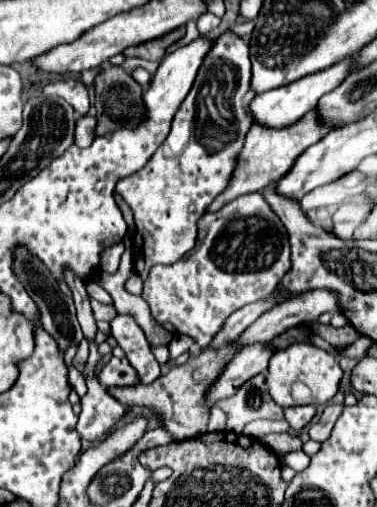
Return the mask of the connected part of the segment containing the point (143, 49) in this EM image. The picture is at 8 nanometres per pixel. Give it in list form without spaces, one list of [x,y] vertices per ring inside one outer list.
[[[178,28],[178,30],[174,30],[174,32],[170,32],[170,34],[162,36],[162,38],[156,38],[156,40],[150,40],[150,42],[126,48],[122,54],[126,58],[144,58],[144,60],[160,62],[166,56],[168,46],[172,46],[174,42],[178,42],[184,36],[184,32],[186,32],[186,28]]]

